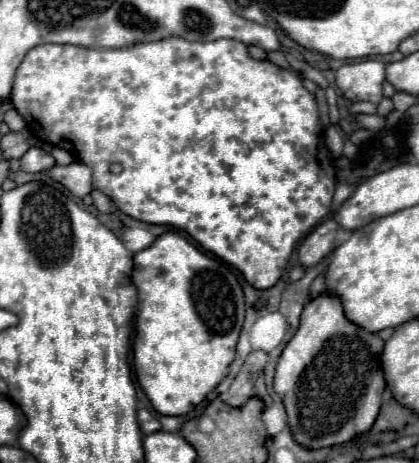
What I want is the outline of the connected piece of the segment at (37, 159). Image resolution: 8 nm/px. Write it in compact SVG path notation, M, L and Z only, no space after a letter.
M31 147L21 159L19 159L19 165L23 171L27 173L39 173L39 171L47 171L55 165L53 157L43 151L43 149L37 149L37 147Z

